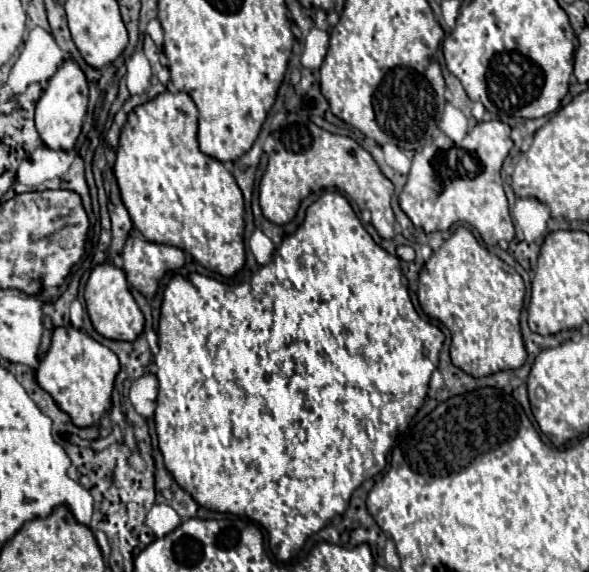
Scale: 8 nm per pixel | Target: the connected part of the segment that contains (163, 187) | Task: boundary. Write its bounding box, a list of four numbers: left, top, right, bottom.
[114,90,244,278]

